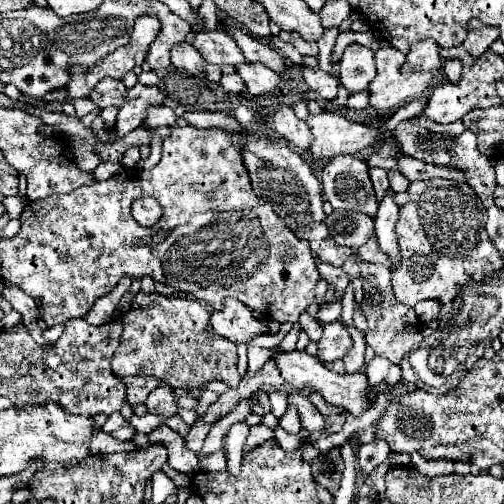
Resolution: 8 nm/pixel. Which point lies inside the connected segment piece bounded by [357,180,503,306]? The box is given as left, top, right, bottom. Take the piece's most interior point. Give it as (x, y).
(444, 246)

